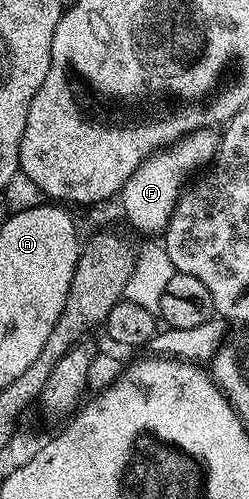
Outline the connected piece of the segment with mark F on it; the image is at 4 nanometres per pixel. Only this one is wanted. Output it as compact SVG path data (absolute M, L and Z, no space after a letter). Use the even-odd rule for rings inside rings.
M198 132L190 134L188 138L181 138L168 148L162 148L157 153L149 155L143 164L139 164L139 168L135 168L135 172L129 177L119 195L119 201L121 201L122 208L125 209L126 216L129 217L130 224L145 234L160 235L164 232L173 218L177 199L186 189L185 177L192 170L200 171L202 168L208 167L217 157L218 145L219 138L216 133Z

